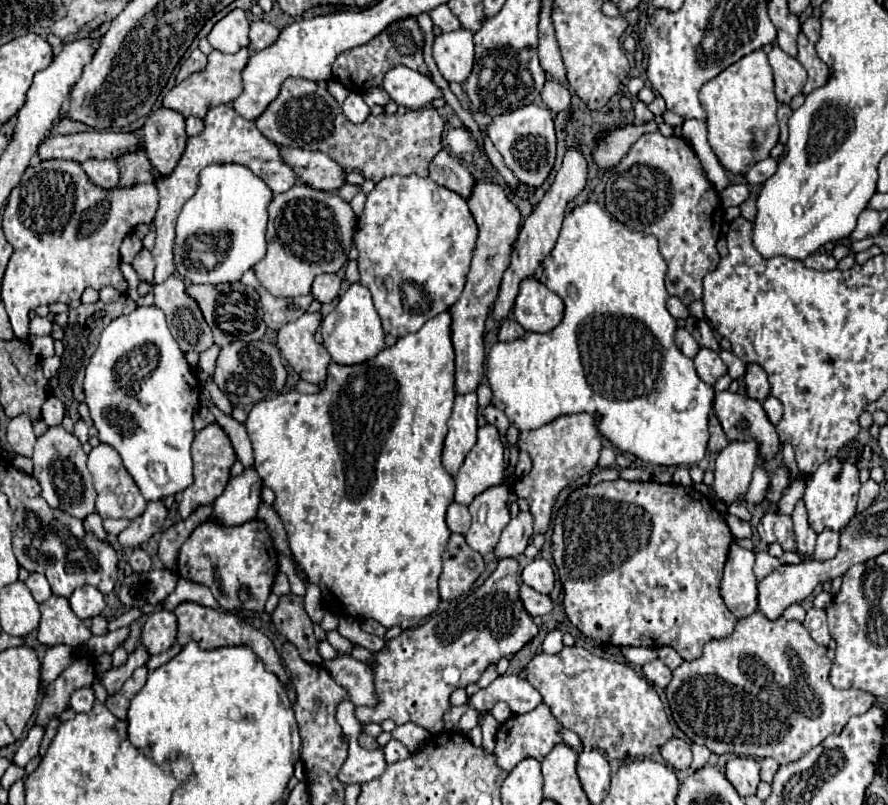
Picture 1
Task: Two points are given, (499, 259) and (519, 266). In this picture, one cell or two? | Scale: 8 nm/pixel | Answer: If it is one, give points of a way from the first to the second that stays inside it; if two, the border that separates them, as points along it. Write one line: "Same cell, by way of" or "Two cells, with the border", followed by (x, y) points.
Two cells, with the border (491, 315), (493, 305), (500, 291), (504, 272), (510, 265), (514, 242), (517, 240), (521, 226)

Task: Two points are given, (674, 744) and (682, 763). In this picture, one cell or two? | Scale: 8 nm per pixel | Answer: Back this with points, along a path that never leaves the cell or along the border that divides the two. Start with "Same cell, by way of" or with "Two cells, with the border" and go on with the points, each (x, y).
Same cell, by way of (675, 760)

